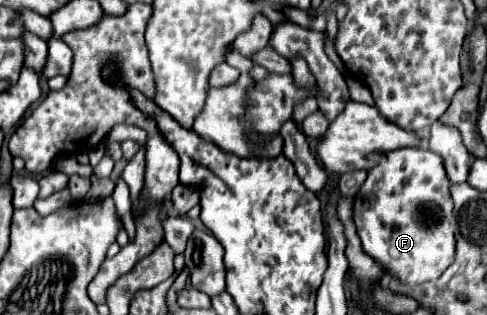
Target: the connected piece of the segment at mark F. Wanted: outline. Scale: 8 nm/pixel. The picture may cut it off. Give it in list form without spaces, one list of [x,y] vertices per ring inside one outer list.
[[[423,147],[371,153],[375,163],[353,201],[353,221],[363,251],[403,285],[435,281],[455,259],[453,201],[443,157]]]

